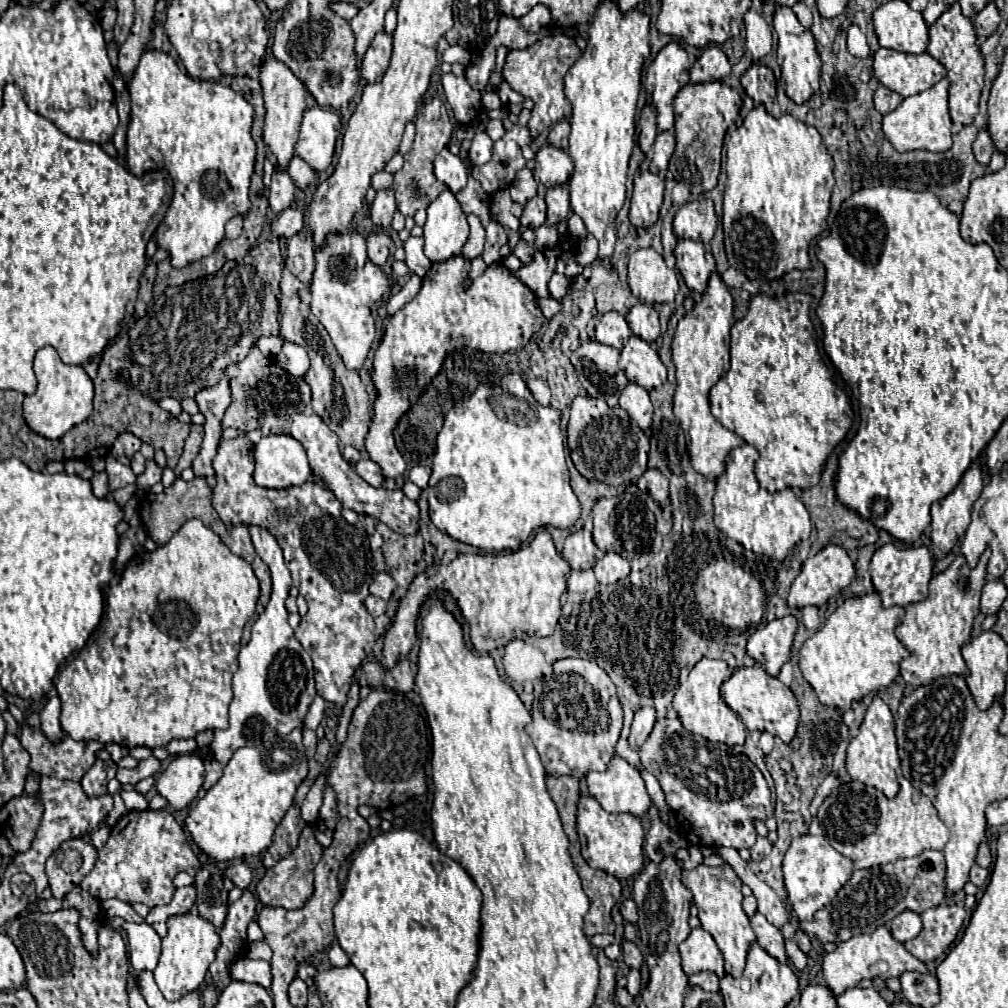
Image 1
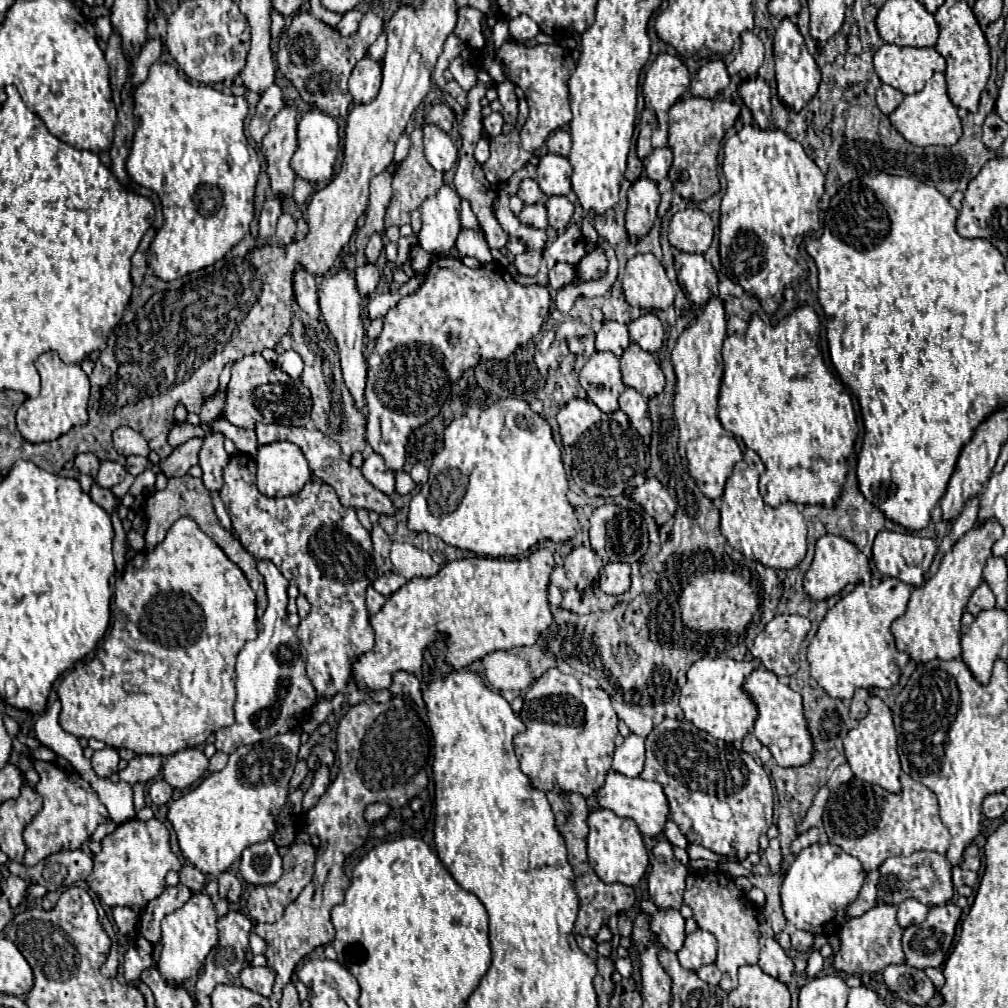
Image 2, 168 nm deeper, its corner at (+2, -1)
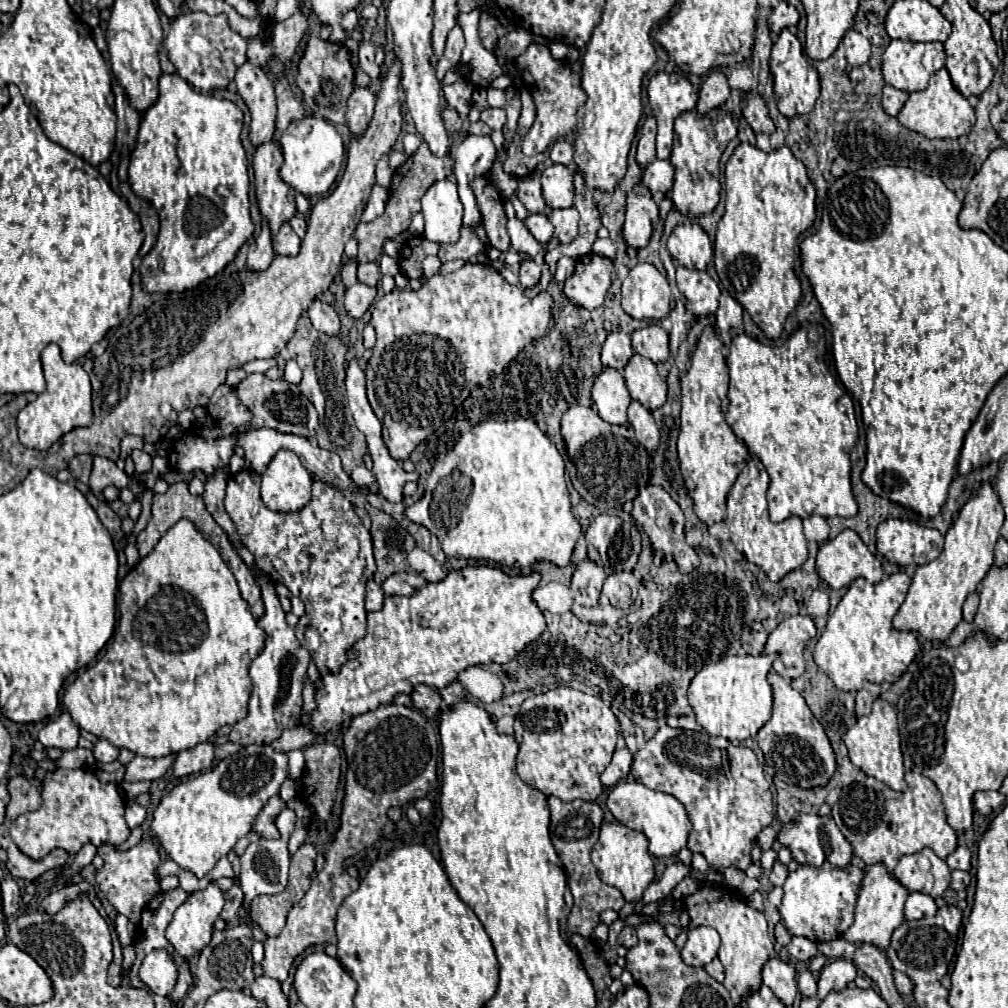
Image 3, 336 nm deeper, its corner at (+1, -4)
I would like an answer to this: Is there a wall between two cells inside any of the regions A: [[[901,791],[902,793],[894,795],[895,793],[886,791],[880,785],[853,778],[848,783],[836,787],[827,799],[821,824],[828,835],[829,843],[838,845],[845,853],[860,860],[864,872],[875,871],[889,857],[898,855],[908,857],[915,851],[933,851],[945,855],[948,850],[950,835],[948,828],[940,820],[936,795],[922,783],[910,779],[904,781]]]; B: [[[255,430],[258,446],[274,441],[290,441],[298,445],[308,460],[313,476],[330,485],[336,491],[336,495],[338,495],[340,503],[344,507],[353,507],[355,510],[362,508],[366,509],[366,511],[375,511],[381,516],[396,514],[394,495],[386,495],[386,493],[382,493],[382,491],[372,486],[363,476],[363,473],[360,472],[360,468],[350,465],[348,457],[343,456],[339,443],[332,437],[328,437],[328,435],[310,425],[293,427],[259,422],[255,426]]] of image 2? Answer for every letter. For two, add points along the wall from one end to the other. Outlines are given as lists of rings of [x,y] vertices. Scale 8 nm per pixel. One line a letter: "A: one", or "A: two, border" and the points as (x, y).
A: one
B: one

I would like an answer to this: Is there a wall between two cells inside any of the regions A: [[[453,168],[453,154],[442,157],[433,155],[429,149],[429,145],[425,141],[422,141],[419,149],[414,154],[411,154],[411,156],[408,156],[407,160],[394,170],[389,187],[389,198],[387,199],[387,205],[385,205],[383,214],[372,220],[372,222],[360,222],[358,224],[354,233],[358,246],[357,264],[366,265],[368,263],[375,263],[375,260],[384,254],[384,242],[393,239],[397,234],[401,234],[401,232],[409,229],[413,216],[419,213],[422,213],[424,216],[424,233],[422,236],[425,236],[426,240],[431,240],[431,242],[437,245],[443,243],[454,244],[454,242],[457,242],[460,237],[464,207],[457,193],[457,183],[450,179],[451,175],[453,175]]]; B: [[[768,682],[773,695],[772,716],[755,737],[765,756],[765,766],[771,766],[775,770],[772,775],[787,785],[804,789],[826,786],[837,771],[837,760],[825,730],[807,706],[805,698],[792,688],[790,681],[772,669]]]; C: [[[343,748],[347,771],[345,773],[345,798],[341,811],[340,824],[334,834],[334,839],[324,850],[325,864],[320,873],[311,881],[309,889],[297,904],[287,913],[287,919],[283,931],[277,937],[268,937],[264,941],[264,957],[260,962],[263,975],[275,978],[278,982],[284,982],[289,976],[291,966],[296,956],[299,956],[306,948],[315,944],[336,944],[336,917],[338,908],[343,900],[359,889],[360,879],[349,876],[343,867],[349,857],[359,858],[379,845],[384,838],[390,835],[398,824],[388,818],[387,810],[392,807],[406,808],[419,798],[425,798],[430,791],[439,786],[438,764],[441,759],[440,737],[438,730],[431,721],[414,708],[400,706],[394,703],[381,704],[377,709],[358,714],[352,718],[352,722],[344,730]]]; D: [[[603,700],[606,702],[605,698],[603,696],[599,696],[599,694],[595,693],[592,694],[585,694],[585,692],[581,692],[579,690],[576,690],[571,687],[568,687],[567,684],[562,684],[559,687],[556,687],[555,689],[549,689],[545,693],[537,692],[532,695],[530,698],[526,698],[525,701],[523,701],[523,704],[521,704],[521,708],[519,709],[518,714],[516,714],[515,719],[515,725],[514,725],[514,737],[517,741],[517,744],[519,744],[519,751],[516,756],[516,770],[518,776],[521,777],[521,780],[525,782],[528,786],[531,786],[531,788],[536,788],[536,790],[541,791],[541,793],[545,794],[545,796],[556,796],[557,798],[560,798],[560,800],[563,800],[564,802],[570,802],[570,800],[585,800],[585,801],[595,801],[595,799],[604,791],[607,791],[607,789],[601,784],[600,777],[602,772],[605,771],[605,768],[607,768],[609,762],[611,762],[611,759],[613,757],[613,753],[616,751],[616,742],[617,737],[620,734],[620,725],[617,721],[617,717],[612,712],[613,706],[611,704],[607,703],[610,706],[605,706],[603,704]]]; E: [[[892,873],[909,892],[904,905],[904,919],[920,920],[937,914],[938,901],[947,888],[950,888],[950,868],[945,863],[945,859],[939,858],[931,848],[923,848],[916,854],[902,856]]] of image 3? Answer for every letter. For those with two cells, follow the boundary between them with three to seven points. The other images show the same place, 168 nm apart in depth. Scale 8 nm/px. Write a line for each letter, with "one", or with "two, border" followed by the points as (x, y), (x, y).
A: two, border (449, 178), (438, 179), (424, 192), (419, 200), (422, 212)
B: one
C: one
D: one
E: two, border (909, 893), (911, 891), (922, 891), (928, 893), (937, 901)

